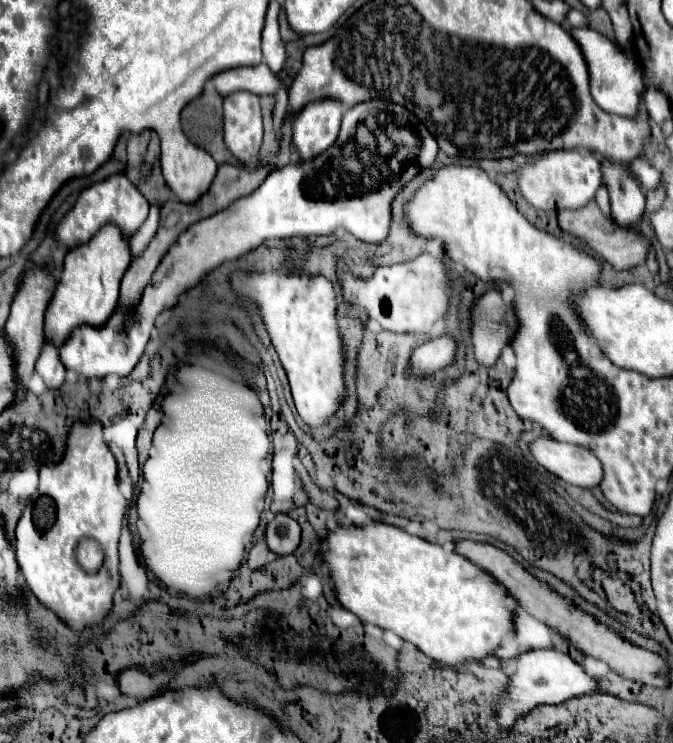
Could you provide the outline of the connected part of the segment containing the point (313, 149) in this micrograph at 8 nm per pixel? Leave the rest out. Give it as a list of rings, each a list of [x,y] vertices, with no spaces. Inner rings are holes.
[[[320,98],[298,112],[294,118],[294,144],[298,146],[300,160],[310,160],[334,144],[342,112],[344,106],[336,98]]]

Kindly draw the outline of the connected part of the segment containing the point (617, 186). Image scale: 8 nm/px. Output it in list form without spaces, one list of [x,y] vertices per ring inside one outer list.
[[[604,166],[604,184],[610,192],[610,216],[616,226],[632,226],[644,214],[646,194],[626,166]]]

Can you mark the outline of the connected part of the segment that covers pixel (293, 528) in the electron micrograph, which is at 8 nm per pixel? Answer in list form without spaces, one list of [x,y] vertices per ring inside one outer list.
[[[276,514],[266,528],[268,548],[280,556],[292,554],[298,548],[300,538],[302,538],[300,524],[286,514]]]

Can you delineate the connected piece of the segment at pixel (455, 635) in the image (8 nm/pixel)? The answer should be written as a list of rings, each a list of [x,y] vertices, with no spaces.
[[[384,522],[362,528],[336,526],[328,532],[326,542],[328,554],[324,560],[330,566],[332,582],[342,606],[354,612],[360,620],[372,622],[382,630],[398,634],[428,658],[444,666],[458,668],[466,664],[482,664],[490,656],[496,658],[496,650],[500,648],[502,640],[508,634],[516,634],[516,602],[512,594],[496,584],[496,578],[480,570],[474,562],[468,562],[468,558],[460,556],[458,552],[448,552],[440,544],[410,536],[406,530]]]

